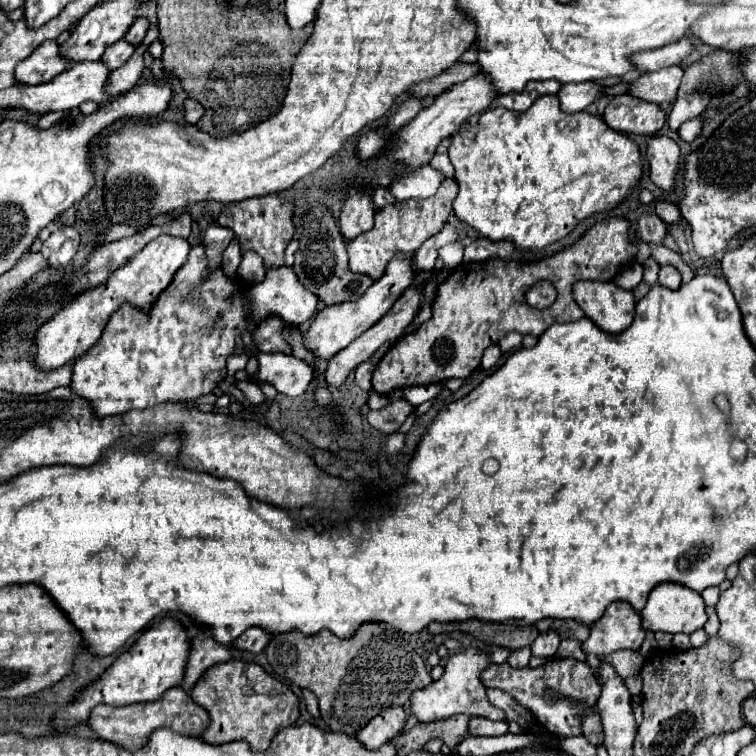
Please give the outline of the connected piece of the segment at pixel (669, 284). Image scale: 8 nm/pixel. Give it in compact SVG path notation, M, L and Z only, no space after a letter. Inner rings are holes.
M666 264L666 266L660 266L660 274L658 274L658 282L664 286L664 288L670 288L670 290L678 290L680 284L682 284L682 276L680 272Z

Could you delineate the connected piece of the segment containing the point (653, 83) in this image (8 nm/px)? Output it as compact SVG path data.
M670 66L658 72L650 72L650 74L642 74L640 78L636 78L634 82L628 84L628 92L644 102L654 102L654 104L662 104L662 102L670 102L676 98L676 88L680 86L684 72L680 66Z

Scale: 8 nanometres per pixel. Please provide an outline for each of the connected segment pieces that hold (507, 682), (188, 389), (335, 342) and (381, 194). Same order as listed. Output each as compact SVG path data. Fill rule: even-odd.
M572 658L550 660L540 668L512 668L510 664L490 664L480 674L480 682L486 688L498 688L508 692L520 706L530 710L534 718L556 736L582 736L582 718L586 708L594 708L600 696L600 686L592 668L586 662L578 662ZM554 690L558 694L556 704L548 704L544 700L544 692Z
M194 246L190 250L190 256L188 256L188 264L184 264L184 268L176 274L176 280L166 288L166 292L160 294L160 300L152 306L152 312L150 314L142 314L138 312L136 308L132 308L130 304L124 304L110 320L104 336L100 338L100 342L88 352L84 354L82 358L78 358L72 366L72 378L70 378L70 390L76 392L78 396L82 396L84 400L88 400L92 404L92 414L96 416L112 416L112 414L122 414L122 412L128 412L128 410L144 410L144 408L152 408L152 406L158 406L158 404L164 404L164 402L180 402L180 400L194 400L202 394L210 394L220 380L224 380L226 376L226 358L234 354L234 346L236 346L236 338L248 330L248 332L254 332L258 324L254 322L248 322L246 320L246 310L248 310L248 304L244 302L244 292L246 292L246 284L244 282L238 282L234 278L226 278L222 274L222 270L218 268L216 272L208 274L206 272L206 252L204 252L204 246Z
M396 256L388 264L384 276L380 280L376 280L372 284L372 288L368 288L368 292L364 292L364 296L360 300L356 300L356 302L344 302L344 304L334 304L334 306L322 308L314 316L308 332L302 336L304 346L314 356L318 356L318 358L332 358L336 352L340 352L342 348L346 348L354 338L358 338L364 330L368 330L370 326L374 326L392 308L394 300L414 282L416 274L410 268L410 262L412 260L406 258L406 256Z
M378 188L376 192L374 192L374 206L380 210L380 208L384 208L384 206L388 206L388 204L396 204L398 200L392 196L392 194L388 194L388 190L386 188Z

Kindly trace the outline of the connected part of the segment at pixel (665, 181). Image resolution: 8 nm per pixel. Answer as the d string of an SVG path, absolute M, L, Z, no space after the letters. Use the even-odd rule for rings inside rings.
M652 136L648 140L646 162L650 166L652 182L664 192L674 192L680 168L680 148L668 136Z

